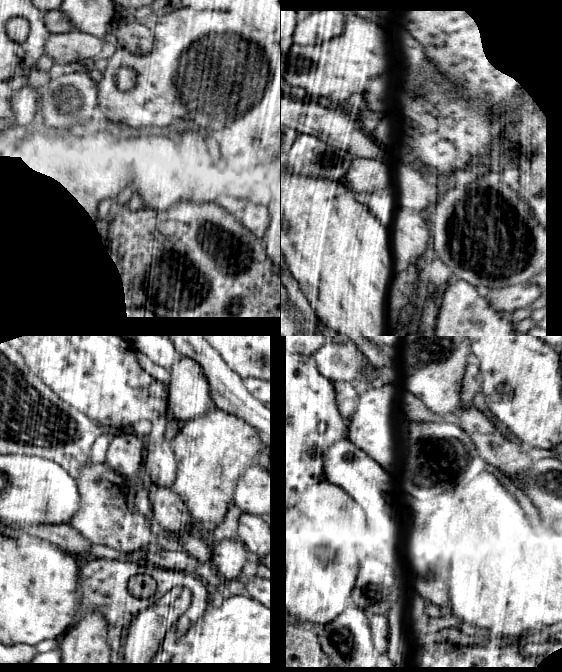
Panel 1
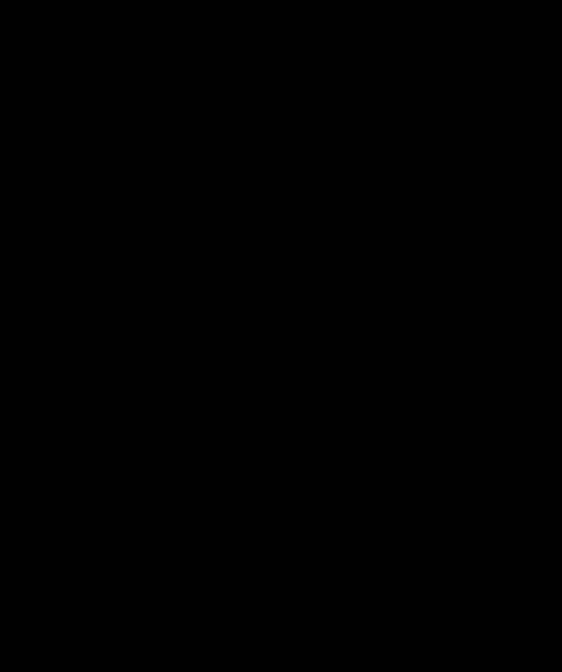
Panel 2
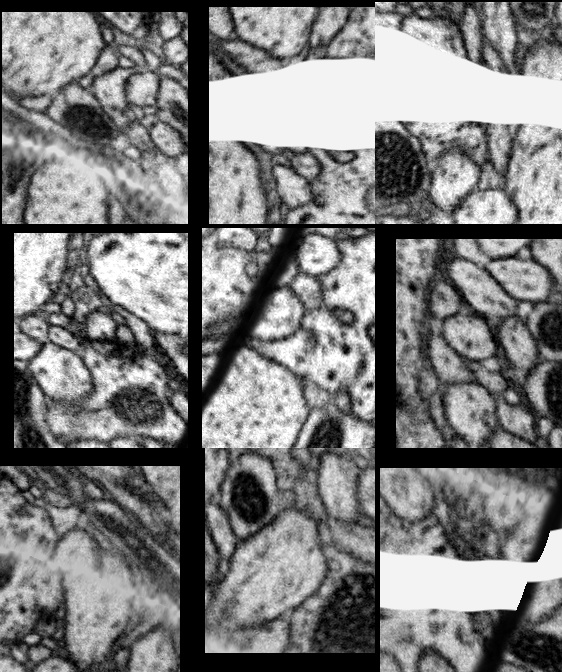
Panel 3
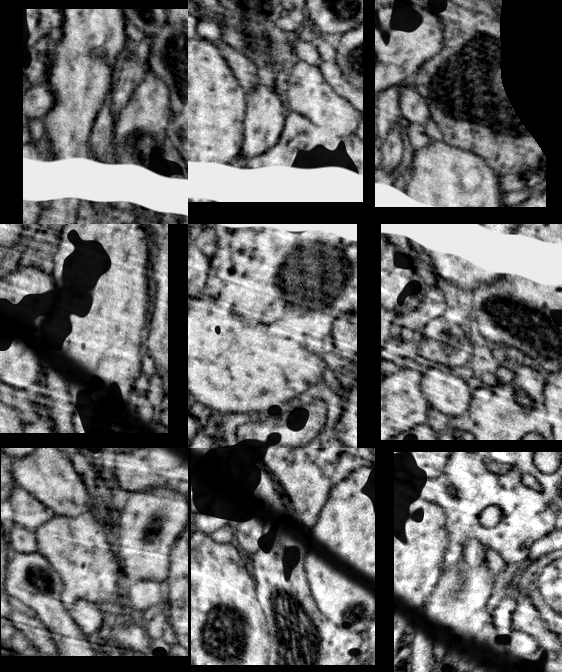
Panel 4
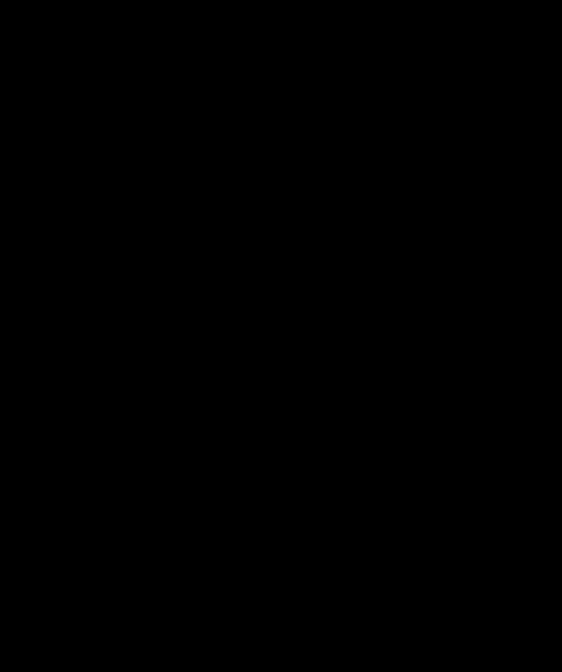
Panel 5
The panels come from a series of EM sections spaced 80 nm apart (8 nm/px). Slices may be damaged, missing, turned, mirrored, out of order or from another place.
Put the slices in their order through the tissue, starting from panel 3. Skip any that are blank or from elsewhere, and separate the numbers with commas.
3, 4, 1

